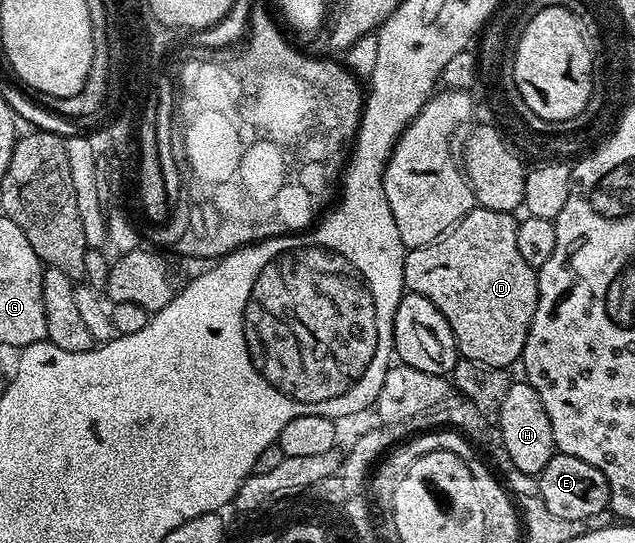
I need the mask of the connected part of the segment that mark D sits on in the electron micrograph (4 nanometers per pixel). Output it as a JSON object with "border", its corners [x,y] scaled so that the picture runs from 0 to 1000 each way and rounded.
{"border":[[[750,379],[702,433],[682,442],[674,453],[647,457],[639,466],[633,514],[638,536],[674,549],[674,556],[680,556],[680,564],[699,578],[726,661],[769,667],[769,674],[795,680],[820,665],[847,562],[847,503],[831,490],[831,483],[825,483],[819,468],[813,448],[814,422],[811,392]]]}

